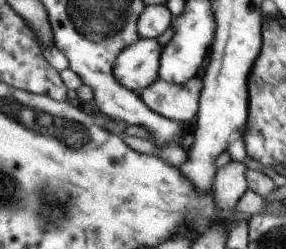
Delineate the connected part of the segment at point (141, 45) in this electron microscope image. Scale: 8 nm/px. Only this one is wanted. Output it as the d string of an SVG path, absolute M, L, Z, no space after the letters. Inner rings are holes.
M139 38L114 63L114 76L130 90L145 89L159 78L162 45L155 38Z

